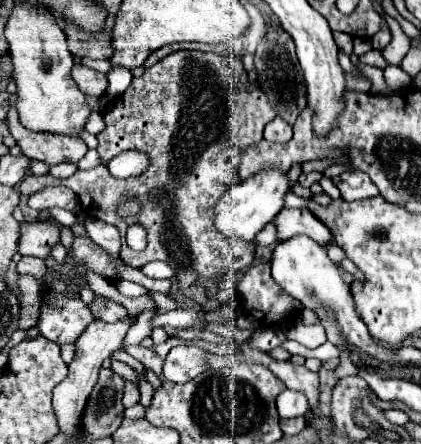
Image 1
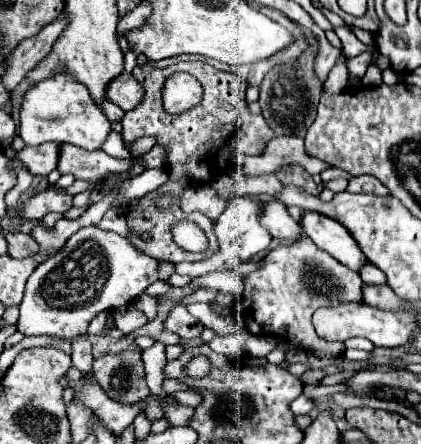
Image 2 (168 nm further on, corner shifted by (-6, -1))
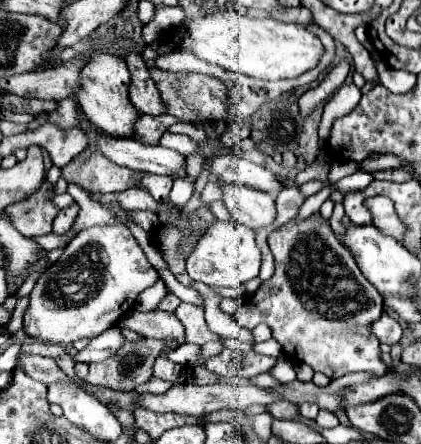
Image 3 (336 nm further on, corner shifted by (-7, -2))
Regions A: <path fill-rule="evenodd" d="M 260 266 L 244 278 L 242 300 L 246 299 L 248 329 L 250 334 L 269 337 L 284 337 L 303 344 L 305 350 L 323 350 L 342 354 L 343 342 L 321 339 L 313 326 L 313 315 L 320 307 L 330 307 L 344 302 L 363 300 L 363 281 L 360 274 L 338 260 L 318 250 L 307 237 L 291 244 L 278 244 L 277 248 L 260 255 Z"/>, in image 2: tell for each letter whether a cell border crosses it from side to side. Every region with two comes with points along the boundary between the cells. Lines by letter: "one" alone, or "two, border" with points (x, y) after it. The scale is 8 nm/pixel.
A: one

